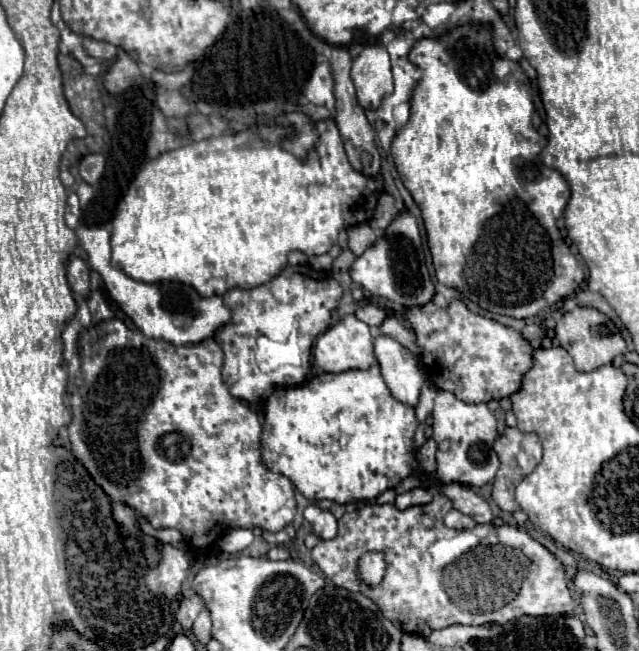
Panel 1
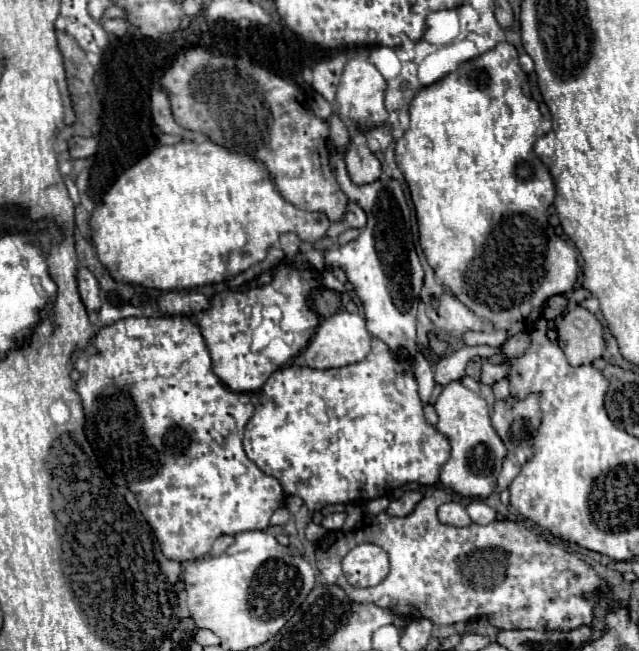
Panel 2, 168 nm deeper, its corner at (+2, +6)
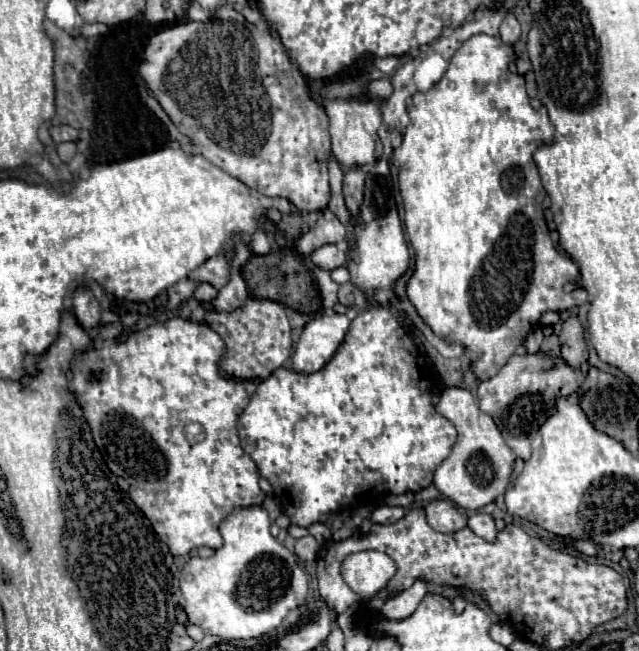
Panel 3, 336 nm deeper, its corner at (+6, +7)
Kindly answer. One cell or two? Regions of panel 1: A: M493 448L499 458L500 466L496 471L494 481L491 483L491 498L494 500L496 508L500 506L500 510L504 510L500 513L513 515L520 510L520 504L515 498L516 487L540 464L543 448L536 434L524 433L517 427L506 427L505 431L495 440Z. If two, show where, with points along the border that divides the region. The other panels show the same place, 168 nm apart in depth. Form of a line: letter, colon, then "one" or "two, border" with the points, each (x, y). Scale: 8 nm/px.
A: one

